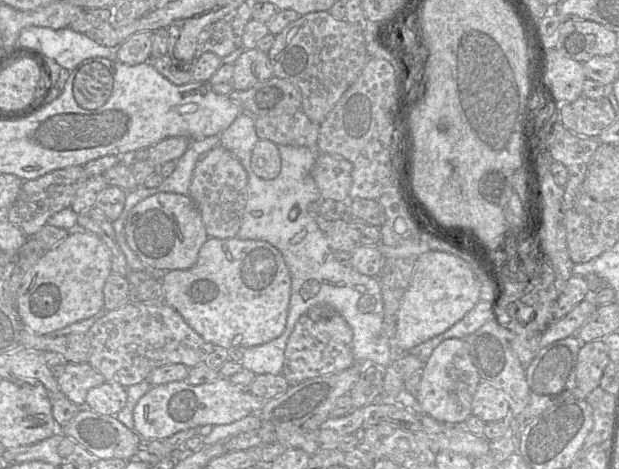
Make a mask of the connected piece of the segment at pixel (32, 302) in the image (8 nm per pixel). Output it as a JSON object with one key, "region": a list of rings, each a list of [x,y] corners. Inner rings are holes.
{"region":[[[74,229],[26,273],[16,298],[18,314],[28,328],[42,335],[88,319],[104,308],[103,290],[111,273],[111,252],[105,242],[95,233]]]}

